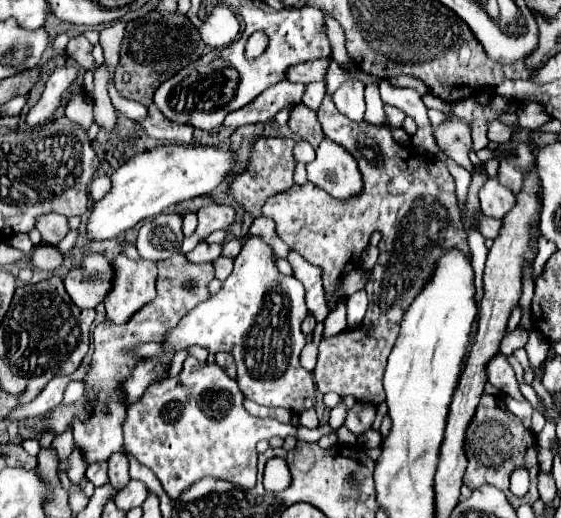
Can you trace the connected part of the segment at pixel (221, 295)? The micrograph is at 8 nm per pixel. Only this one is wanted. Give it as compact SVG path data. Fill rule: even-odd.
M247 235L241 253L235 257L235 269L223 281L223 287L205 303L189 311L179 325L171 329L163 343L163 357L143 357L133 369L133 375L121 385L127 405L139 401L141 393L145 393L153 381L165 379L173 353L199 345L211 353L233 353L237 363L237 383L247 399L265 407L285 407L295 415L313 407L313 375L299 363L299 353L307 343L301 333L301 323L307 317L305 291L295 277L279 273L275 261L277 255L269 243L257 235Z

